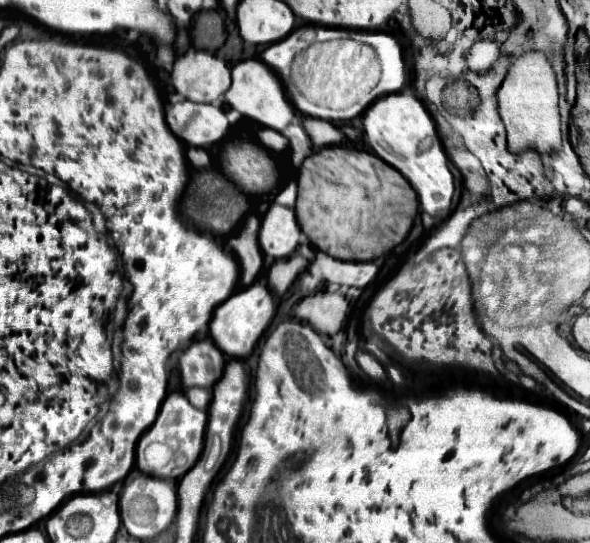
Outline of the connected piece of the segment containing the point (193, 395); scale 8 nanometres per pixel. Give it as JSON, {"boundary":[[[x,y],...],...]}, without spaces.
{"boundary":[[[192,387],[192,389],[188,391],[188,401],[190,401],[196,409],[206,411],[206,409],[208,409],[210,399],[212,399],[212,391],[208,391],[208,389],[202,389],[202,387]]]}

